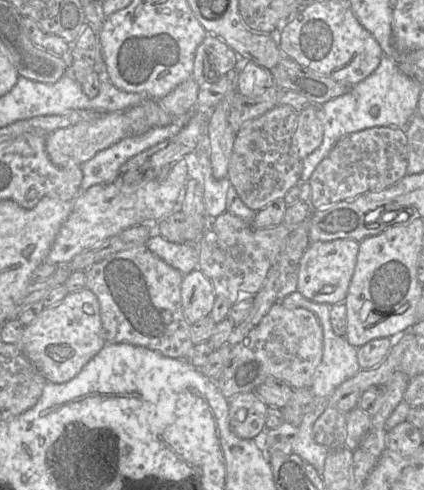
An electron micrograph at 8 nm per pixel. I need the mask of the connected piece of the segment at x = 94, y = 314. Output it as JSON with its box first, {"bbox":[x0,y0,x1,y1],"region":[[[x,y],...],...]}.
{"bbox":[17,288,107,383],"region":[[[88,288],[68,293],[56,306],[46,308],[24,332],[17,344],[21,352],[51,383],[73,379],[107,344],[97,296]]]}

